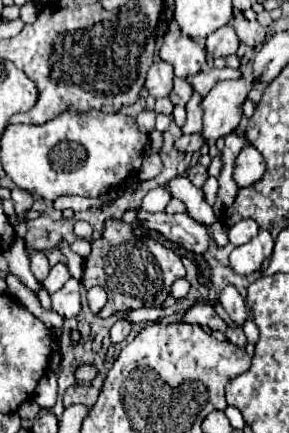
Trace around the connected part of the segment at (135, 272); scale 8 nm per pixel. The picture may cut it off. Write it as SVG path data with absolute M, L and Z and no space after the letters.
M107 221L101 239L91 243L93 251L85 259L85 275L81 283L85 285L85 289L101 285L107 291L109 301L99 317L109 317L127 309L159 307L169 295L171 285L177 281L177 277L185 277L185 267L171 249L165 249L163 245L147 237L137 239L133 235L133 227L135 225L127 225L123 221Z

